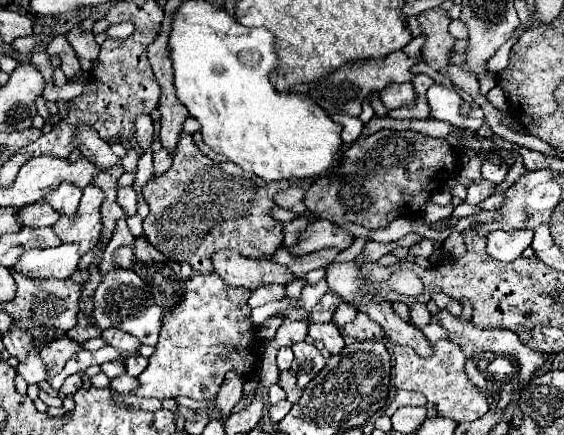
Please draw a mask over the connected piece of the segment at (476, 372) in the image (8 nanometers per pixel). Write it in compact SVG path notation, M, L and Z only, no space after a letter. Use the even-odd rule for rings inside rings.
M446 309L438 311L436 319L446 329L446 337L462 347L462 351L466 355L466 365L464 367L466 367L466 375L468 375L470 383L474 383L476 387L482 387L486 391L512 393L516 381L518 383L530 381L534 377L534 373L542 365L548 363L542 353L538 353L538 351L530 349L528 345L520 343L520 339L512 331L474 327L472 321L464 321L460 317L454 317Z

